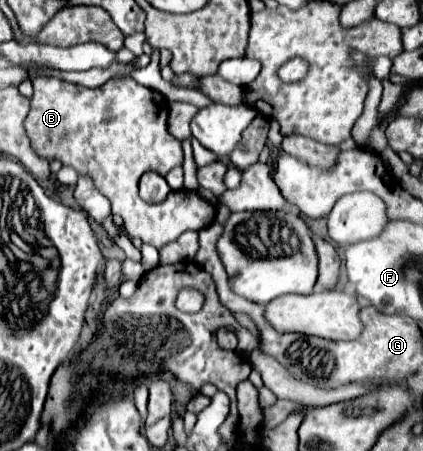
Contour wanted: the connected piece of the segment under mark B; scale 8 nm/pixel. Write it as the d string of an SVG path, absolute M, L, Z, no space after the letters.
M55 77L31 78L33 95L30 113L26 117L26 129L32 137L38 155L48 161L60 159L62 165L74 167L78 173L86 173L94 179L94 185L110 199L112 213L124 219L128 237L140 237L144 243L160 249L166 243L178 239L188 229L202 229L216 217L216 207L202 197L200 203L158 203L150 205L138 195L138 179L146 171L166 173L176 165L182 165L182 147L176 137L168 133L168 105L164 95L139 84L131 77L110 79L102 87L91 89L70 84Z

